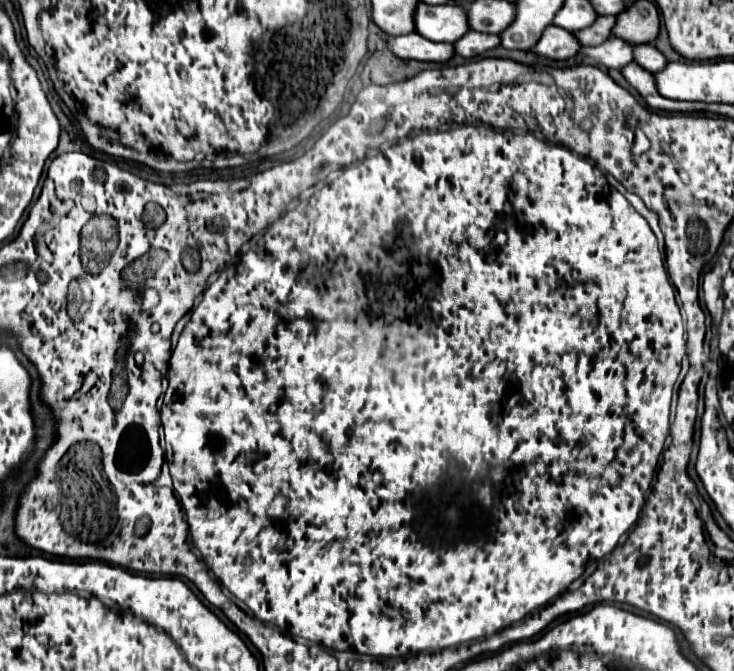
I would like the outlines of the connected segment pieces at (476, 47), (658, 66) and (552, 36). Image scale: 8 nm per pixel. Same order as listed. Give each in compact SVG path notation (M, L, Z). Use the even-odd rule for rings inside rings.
M469 31L465 37L461 37L457 43L455 43L455 51L457 55L465 57L465 59L471 59L471 57L477 57L493 47L501 45L501 39L499 35L487 35L487 33L475 33L475 31Z
M651 43L635 45L633 55L635 55L635 61L637 61L643 69L647 69L647 71L651 71L651 73L659 73L659 71L663 71L663 67L667 65L665 55L663 55L655 45L651 45Z
M551 25L543 31L543 37L531 51L535 51L537 55L545 55L549 59L567 59L567 57L575 57L579 49L581 43L577 41L575 35L571 35L571 31Z

